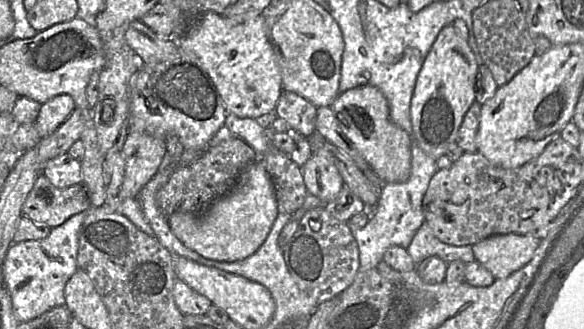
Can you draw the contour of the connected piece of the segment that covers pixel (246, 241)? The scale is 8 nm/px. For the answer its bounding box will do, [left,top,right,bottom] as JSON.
[169,160,278,262]

